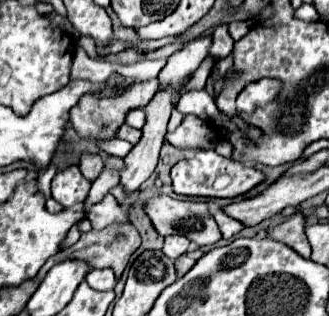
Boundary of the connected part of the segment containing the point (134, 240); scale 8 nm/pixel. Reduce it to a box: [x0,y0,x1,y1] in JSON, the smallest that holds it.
[37,223,141,281]

